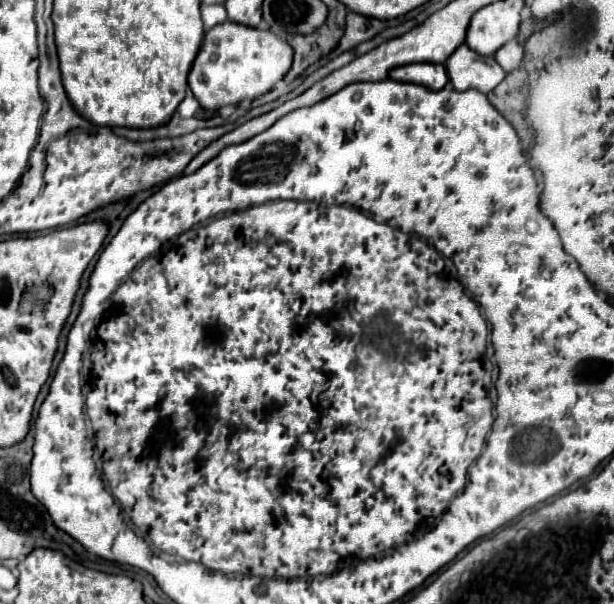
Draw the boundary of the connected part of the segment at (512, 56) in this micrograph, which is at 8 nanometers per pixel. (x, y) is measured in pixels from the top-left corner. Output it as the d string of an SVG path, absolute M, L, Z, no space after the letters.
M511 40L507 42L505 46L501 46L495 54L495 60L499 62L499 66L505 70L505 72L513 72L513 70L519 70L521 62L523 62L523 48L519 46L517 40Z

